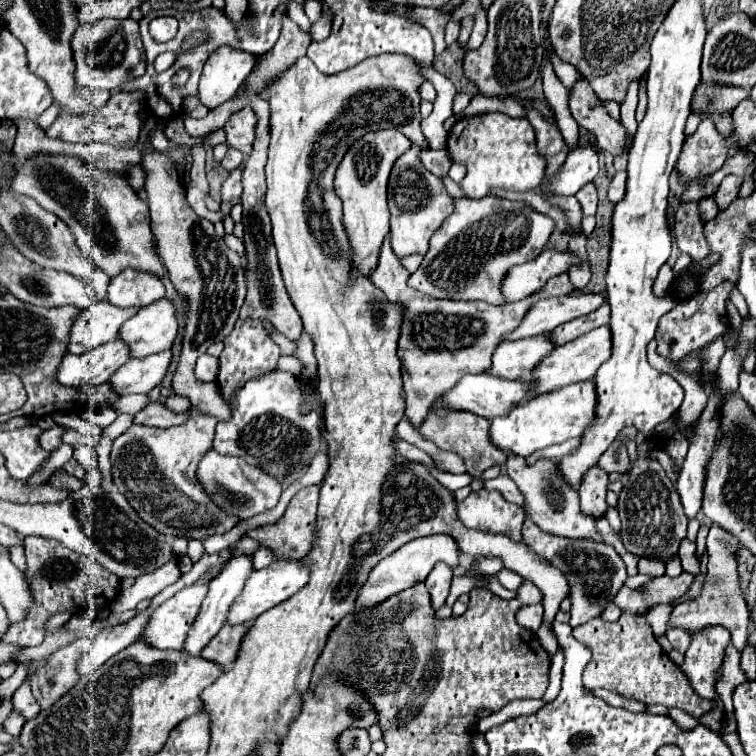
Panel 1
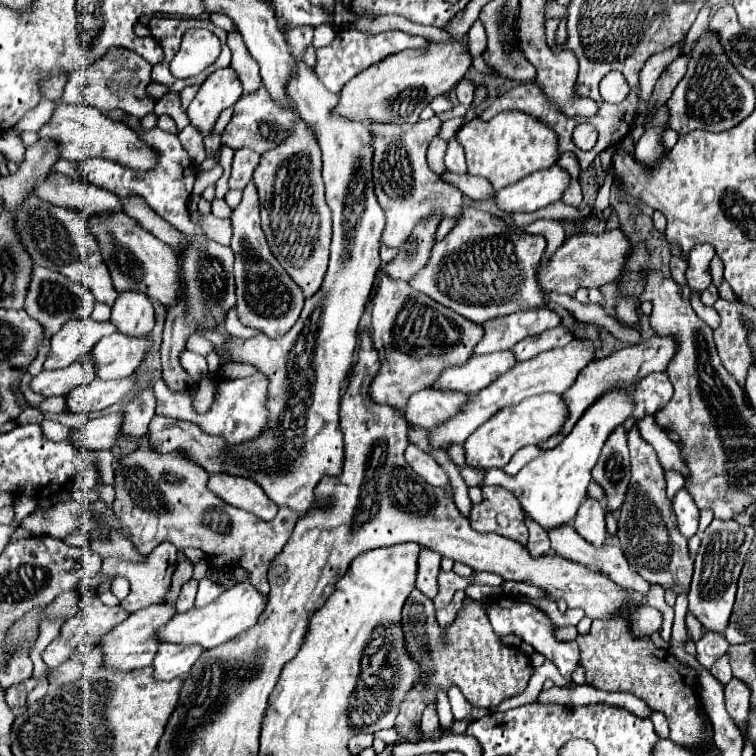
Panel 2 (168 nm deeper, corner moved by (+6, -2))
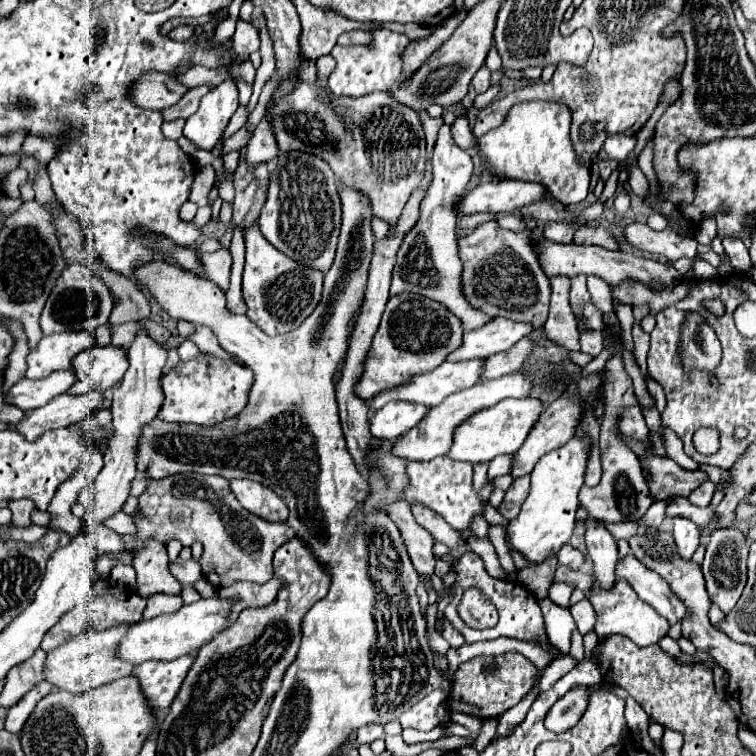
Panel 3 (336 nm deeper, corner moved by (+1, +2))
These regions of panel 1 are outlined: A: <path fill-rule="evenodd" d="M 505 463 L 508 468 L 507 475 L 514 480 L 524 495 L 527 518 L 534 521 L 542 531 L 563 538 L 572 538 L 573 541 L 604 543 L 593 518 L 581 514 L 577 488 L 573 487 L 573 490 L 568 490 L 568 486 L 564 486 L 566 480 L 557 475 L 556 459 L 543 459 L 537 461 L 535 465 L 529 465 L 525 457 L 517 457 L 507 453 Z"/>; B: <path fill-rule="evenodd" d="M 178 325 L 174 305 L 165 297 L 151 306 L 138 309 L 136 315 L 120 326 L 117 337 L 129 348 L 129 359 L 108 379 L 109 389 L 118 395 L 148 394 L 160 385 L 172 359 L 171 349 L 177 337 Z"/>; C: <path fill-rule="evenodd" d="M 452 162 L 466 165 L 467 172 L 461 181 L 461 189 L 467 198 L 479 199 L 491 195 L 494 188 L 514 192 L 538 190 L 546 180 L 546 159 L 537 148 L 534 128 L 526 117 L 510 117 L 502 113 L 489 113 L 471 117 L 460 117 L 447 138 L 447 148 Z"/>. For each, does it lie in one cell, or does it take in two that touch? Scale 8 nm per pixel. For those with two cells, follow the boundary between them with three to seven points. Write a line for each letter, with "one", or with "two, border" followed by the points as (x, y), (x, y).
A: one
B: two, border (170, 349), (150, 353), (141, 358), (129, 359)
C: one

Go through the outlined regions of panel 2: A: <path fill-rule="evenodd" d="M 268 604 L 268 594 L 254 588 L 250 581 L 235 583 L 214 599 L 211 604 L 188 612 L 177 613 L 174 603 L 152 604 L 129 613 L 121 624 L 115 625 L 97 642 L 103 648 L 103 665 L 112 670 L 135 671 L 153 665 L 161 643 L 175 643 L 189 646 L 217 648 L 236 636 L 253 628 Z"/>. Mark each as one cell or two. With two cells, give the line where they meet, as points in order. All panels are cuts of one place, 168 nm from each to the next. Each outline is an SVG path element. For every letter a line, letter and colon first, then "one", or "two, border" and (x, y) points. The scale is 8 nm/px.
A: two, border (177, 613), (156, 632), (155, 636), (161, 642)

